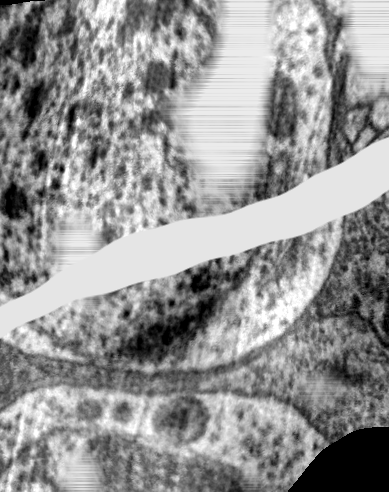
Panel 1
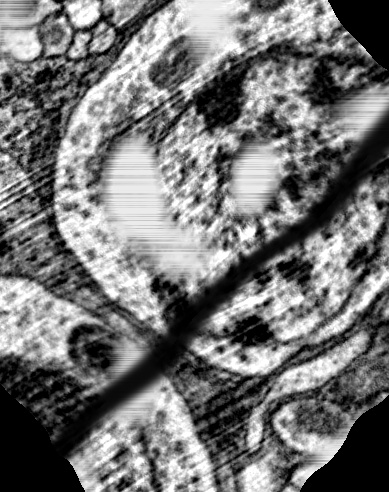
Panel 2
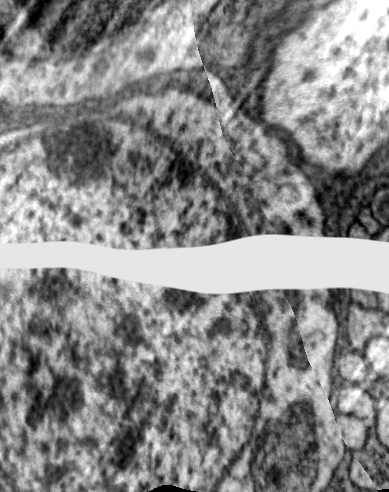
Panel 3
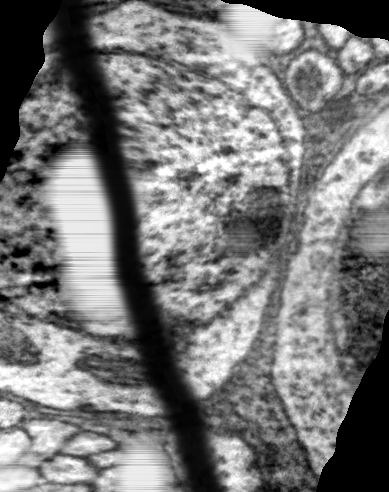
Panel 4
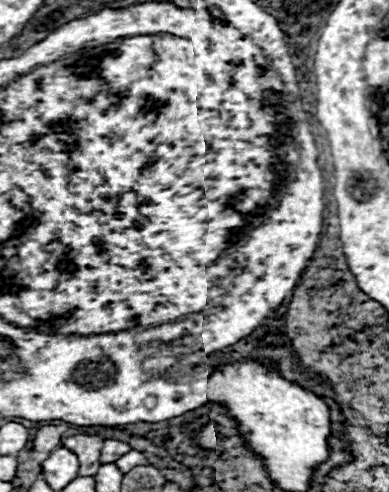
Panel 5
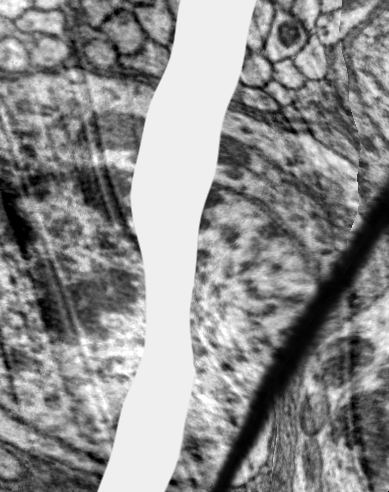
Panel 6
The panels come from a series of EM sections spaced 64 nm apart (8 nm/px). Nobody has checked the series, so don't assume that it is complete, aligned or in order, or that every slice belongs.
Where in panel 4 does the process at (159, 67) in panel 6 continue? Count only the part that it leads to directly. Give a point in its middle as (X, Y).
(48, 434)

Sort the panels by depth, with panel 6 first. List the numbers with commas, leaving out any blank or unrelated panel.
6, 2, 1, 5, 3, 4

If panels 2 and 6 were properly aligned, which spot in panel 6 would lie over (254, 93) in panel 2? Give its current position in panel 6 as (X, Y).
(74, 198)

